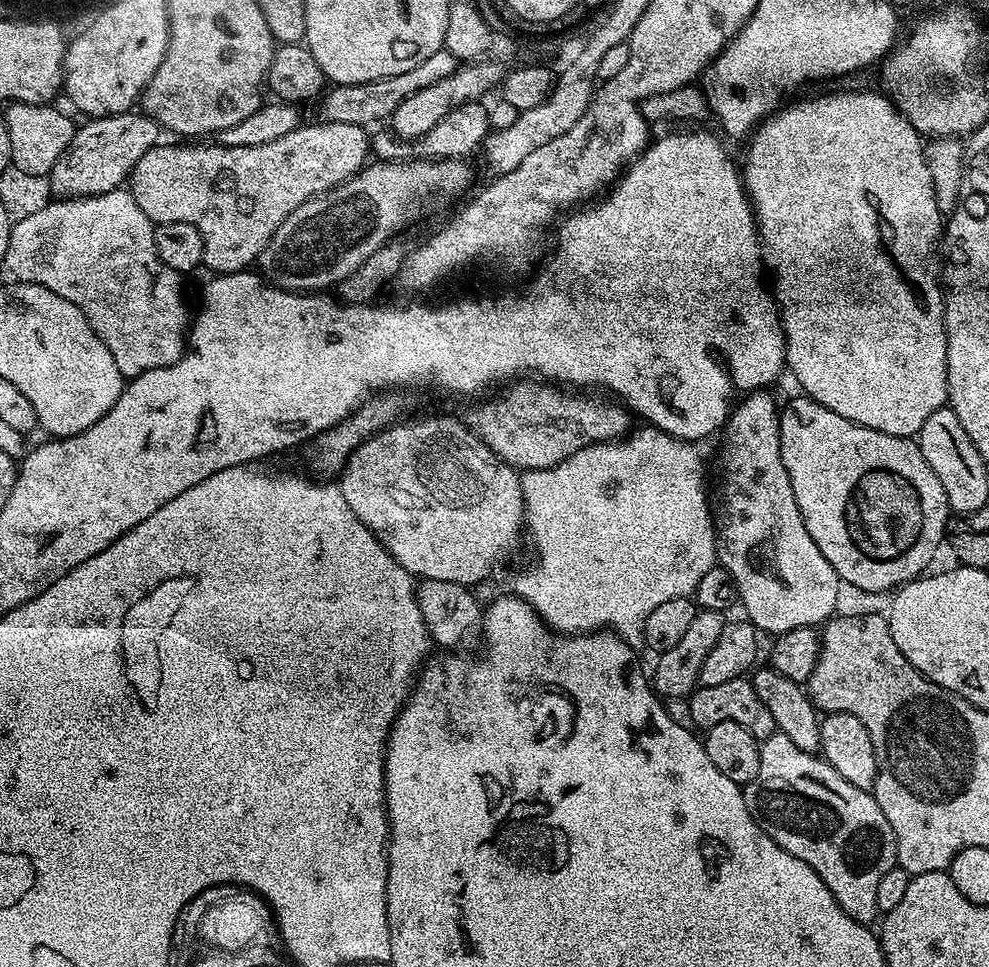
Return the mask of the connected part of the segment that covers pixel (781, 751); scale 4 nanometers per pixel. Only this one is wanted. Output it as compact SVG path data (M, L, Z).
M775 731L762 741L758 774L742 791L760 829L786 854L806 862L850 918L866 925L877 919L878 878L897 867L896 835L869 789L846 782L827 760L798 750L786 734Z

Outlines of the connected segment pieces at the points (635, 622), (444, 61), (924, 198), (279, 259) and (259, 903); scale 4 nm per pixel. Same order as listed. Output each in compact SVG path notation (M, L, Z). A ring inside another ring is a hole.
M644 430L640 436L640 440L632 436L633 434L625 435L623 438L618 440L613 440L606 444L591 444L586 446L582 450L578 450L570 458L566 458L562 462L558 462L554 466L549 468L543 468L542 470L534 470L533 472L524 472L520 478L520 489L524 495L524 522L526 525L526 536L532 539L532 548L536 551L536 557L517 574L512 580L511 591L515 595L519 596L520 599L525 600L534 611L539 614L541 620L548 625L549 629L554 632L561 634L591 634L593 632L599 632L601 630L611 630L616 633L616 635L622 637L626 643L633 646L639 645L641 643L644 634L644 623L646 618L650 618L650 614L658 606L662 606L662 602L670 602L670 598L678 598L682 594L692 594L695 593L696 588L702 582L702 574L706 574L706 570L710 570L717 563L717 553L716 553L716 530L714 527L714 516L710 511L710 504L708 508L708 500L704 497L704 460L700 457L700 452L695 443L689 442L687 440L679 440L678 438L672 437L670 434L665 432L658 432L655 430Z
M440 49L418 66L414 66L414 70L406 70L406 74L396 74L394 78L382 78L365 84L338 84L329 87L326 95L319 101L319 119L326 124L342 122L346 126L371 129L371 124L380 124L383 120L384 123L391 121L394 110L398 110L398 106L402 106L406 98L411 98L418 94L418 90L426 90L436 82L450 77L459 66L459 60L449 51Z
M832 92L829 96L816 96L813 100L800 100L789 108L781 107L767 117L751 133L747 141L748 153L742 160L742 183L744 191L748 193L752 211L756 218L756 226L760 234L762 245L762 260L767 265L766 272L770 277L770 288L774 293L777 309L780 313L780 325L784 328L784 359L787 371L792 371L794 379L800 383L799 391L809 400L826 406L826 410L834 410L834 414L842 414L842 418L850 418L855 424L866 426L870 430L882 430L882 434L895 436L915 437L922 430L926 418L934 414L934 410L948 404L948 335L944 329L944 292L942 291L942 213L938 210L938 202L934 194L934 182L930 182L930 166L926 162L924 153L925 141L919 132L916 132L904 113L896 107L891 99L879 96L876 92Z
M405 158L399 162L369 163L345 184L307 200L288 215L258 261L263 279L287 292L301 294L316 294L328 290L331 284L343 284L383 244L389 243L395 232L414 223L440 195L462 195L472 180L468 163L464 158Z
M220 886L202 890L204 892L192 896L188 908L182 910L182 933L204 932L204 936L216 936L216 944L220 944L220 948L240 948L240 944L248 944L248 940L264 940L264 936L272 932L273 926L277 927L277 934L268 936L268 940L281 937L284 928L281 911L276 908L275 901L270 900L266 894L258 892L258 896L226 896L234 890L224 890Z

